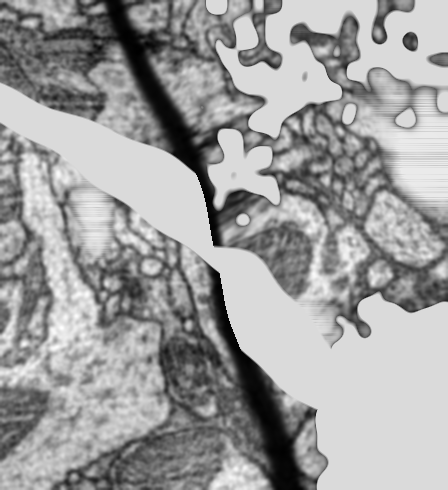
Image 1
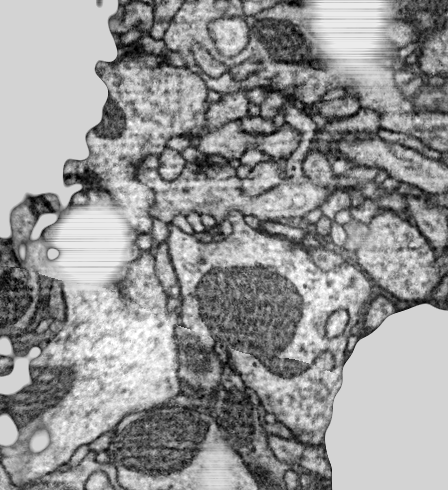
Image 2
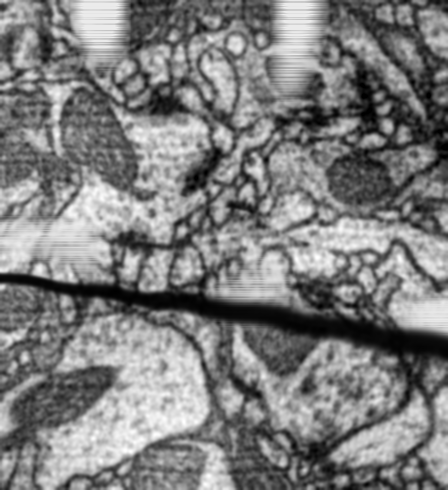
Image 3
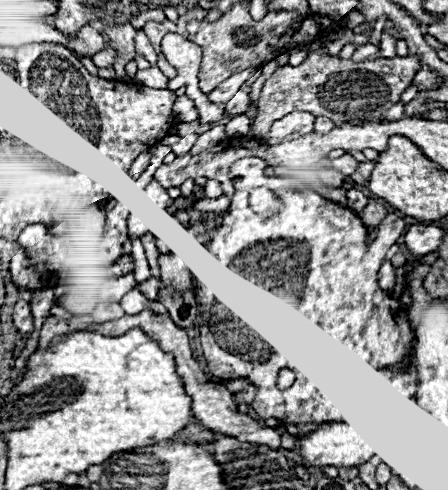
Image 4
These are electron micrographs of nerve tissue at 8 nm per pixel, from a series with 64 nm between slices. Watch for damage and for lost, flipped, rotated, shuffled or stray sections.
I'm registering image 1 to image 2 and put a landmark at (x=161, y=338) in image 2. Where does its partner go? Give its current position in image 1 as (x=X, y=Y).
(x=151, y=353)

